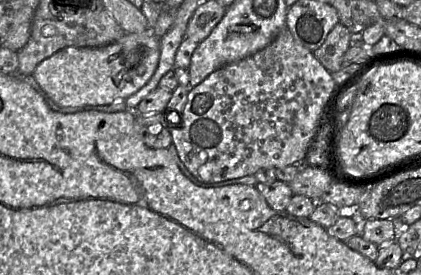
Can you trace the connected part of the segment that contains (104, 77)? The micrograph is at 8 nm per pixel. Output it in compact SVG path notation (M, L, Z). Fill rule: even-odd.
M149 30L126 33L117 42L104 47L67 47L39 63L33 75L47 100L57 110L65 113L93 110L93 107L108 105L118 99L126 100L147 84L159 62L160 39Z

